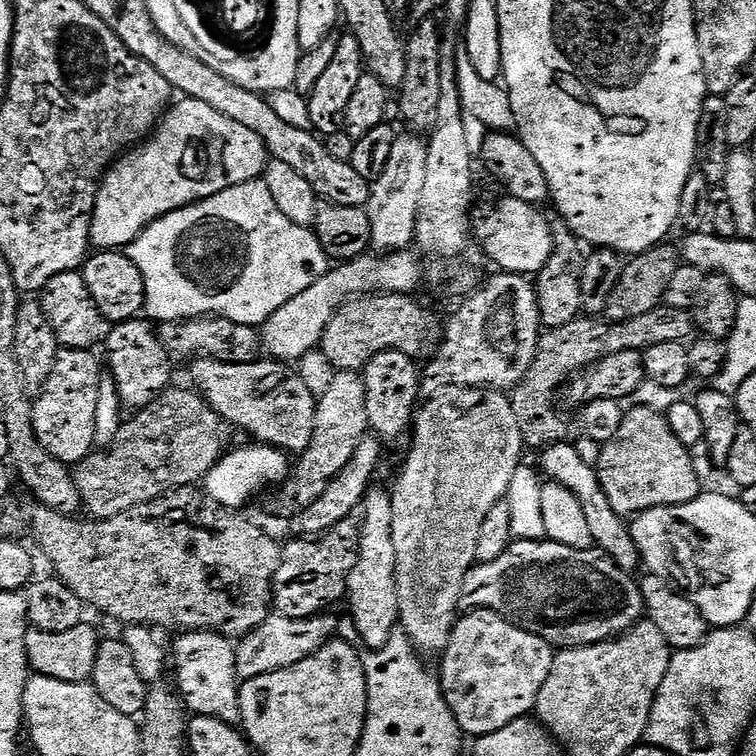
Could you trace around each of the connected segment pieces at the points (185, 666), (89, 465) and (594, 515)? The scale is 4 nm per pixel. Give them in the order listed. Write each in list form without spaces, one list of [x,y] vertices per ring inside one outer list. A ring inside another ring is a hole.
[[[193,629],[181,633],[174,644],[174,662],[177,666],[176,683],[185,707],[199,716],[216,717],[237,725],[240,721],[240,679],[233,641],[219,632]]]
[[[169,386],[152,403],[135,413],[133,420],[125,419],[114,442],[106,450],[93,451],[81,464],[75,465],[74,479],[83,507],[96,515],[97,521],[108,520],[139,504],[157,500],[173,488],[196,486],[208,471],[225,455],[224,428],[226,421],[204,401],[203,396],[187,387]]]
[[[575,443],[550,444],[543,449],[541,456],[544,457],[541,458],[539,467],[542,469],[543,475],[549,481],[565,484],[576,495],[578,502],[582,502],[582,510],[586,510],[586,522],[590,522],[593,545],[611,556],[613,562],[624,572],[636,574],[636,571],[641,571],[642,561],[638,542],[634,542],[631,527],[626,523],[625,517],[616,515],[616,511],[612,509],[606,494],[602,490],[595,467],[582,462],[582,458],[578,456]]]

